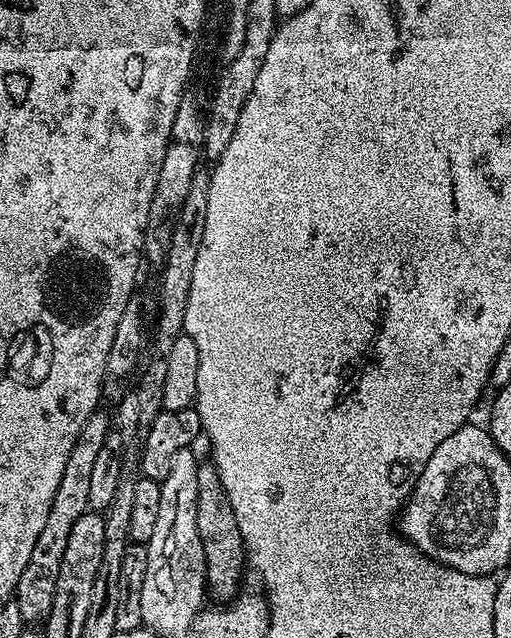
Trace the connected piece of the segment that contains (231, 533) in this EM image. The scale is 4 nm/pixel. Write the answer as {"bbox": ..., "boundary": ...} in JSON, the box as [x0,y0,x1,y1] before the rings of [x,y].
{"bbox":[196,460,247,604],"boundary":[[[206,460],[198,468],[198,499],[196,500],[196,532],[200,532],[200,544],[204,544],[206,561],[206,585],[215,603],[229,604],[238,597],[242,582],[242,566],[247,565],[246,549],[236,528],[236,512],[228,504],[228,496],[220,484],[213,461]]]}

